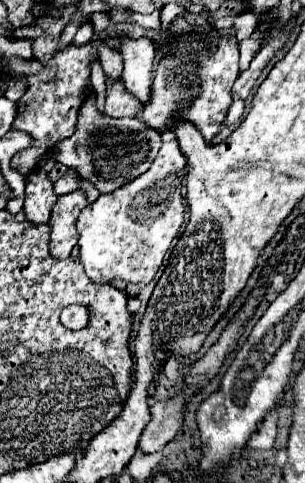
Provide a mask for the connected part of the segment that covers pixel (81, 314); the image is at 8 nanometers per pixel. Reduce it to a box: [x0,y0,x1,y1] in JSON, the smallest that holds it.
[61,305,87,331]

